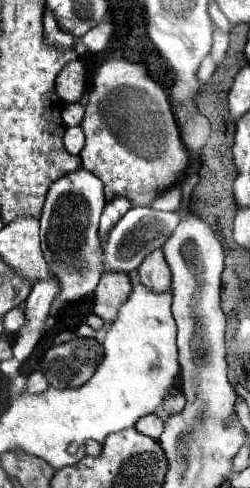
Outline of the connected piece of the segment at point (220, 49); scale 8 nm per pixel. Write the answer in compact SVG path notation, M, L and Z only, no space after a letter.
M214 31L214 47L212 47L212 57L216 61L216 65L220 65L226 57L226 49L228 49L228 35L222 33L222 31Z

